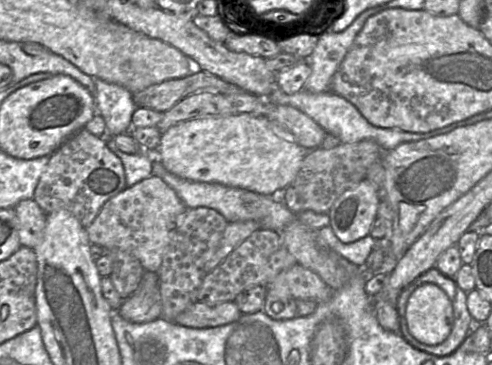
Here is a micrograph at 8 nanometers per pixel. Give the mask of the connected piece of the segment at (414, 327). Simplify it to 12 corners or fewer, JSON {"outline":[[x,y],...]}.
{"outline":[[433,283],[410,295],[412,336],[437,345],[453,325],[453,305]]}

